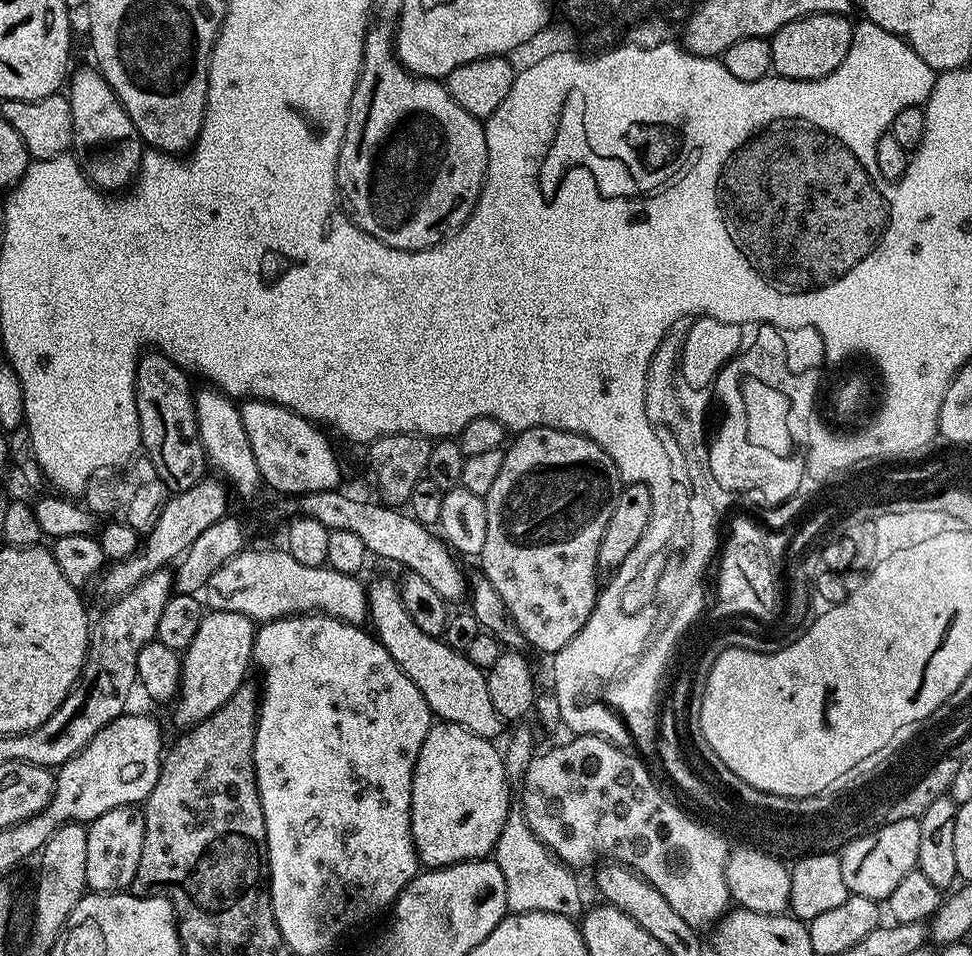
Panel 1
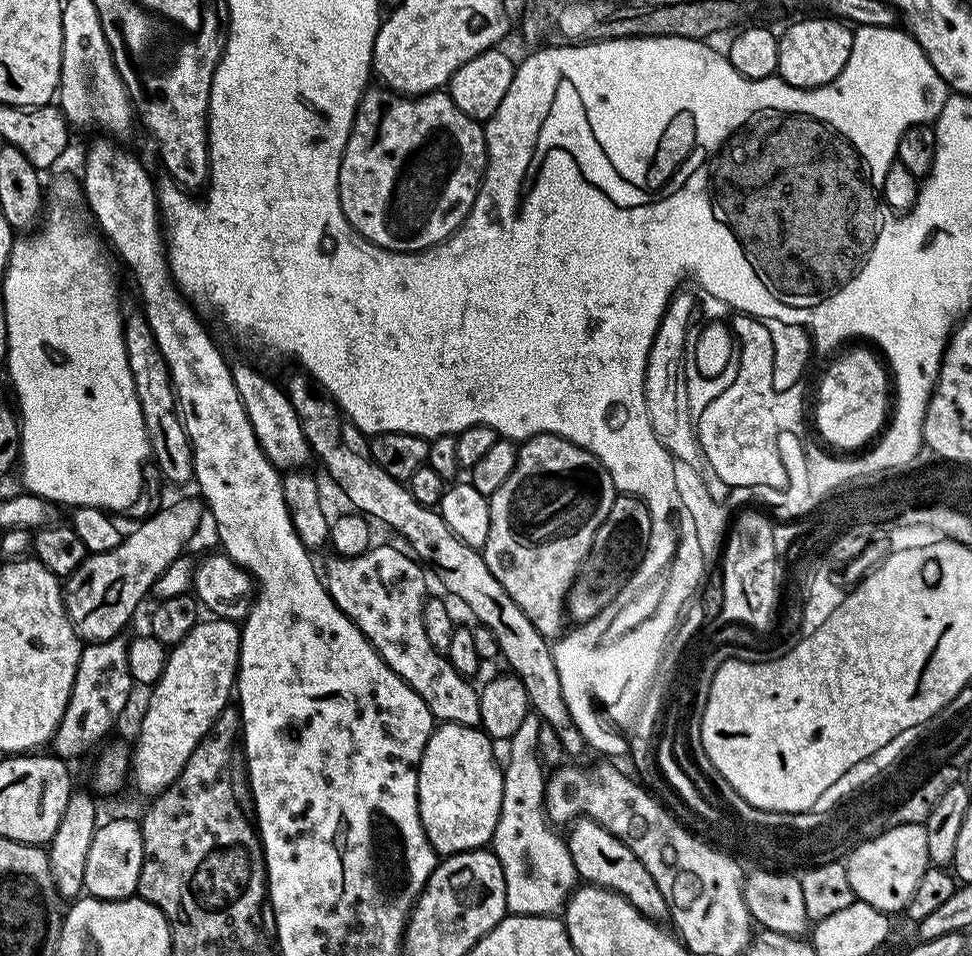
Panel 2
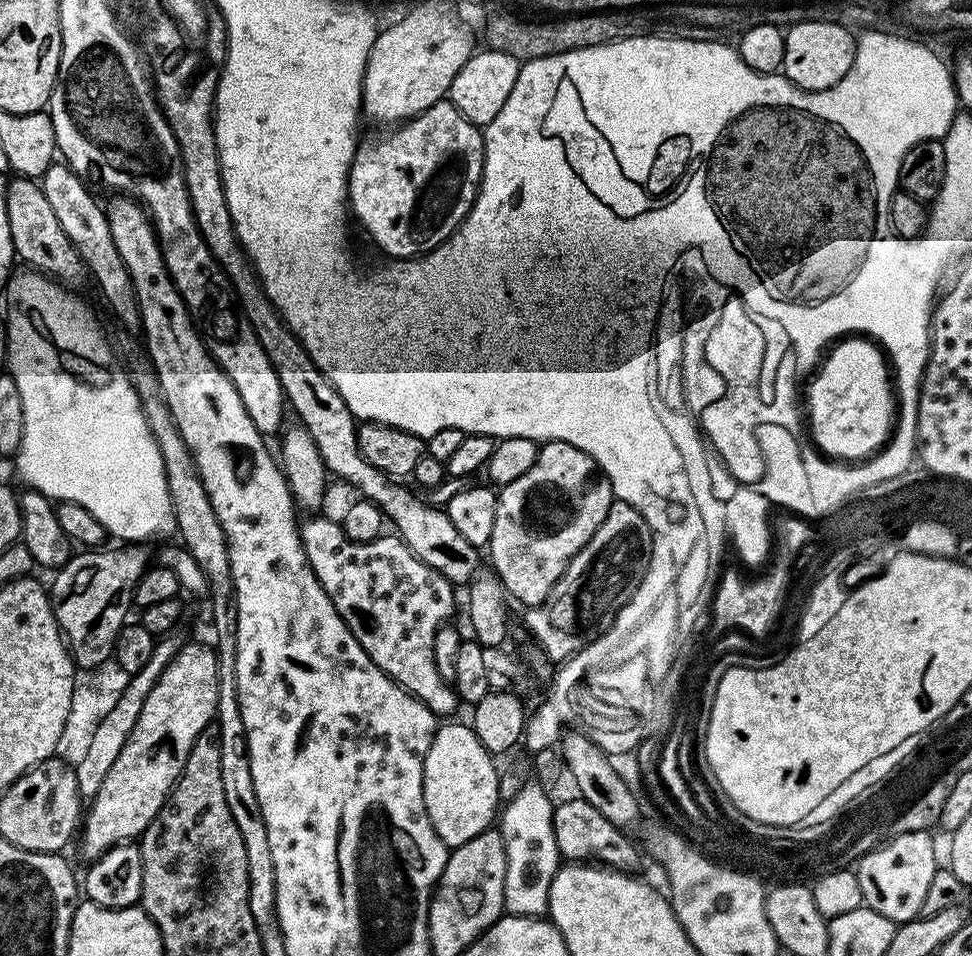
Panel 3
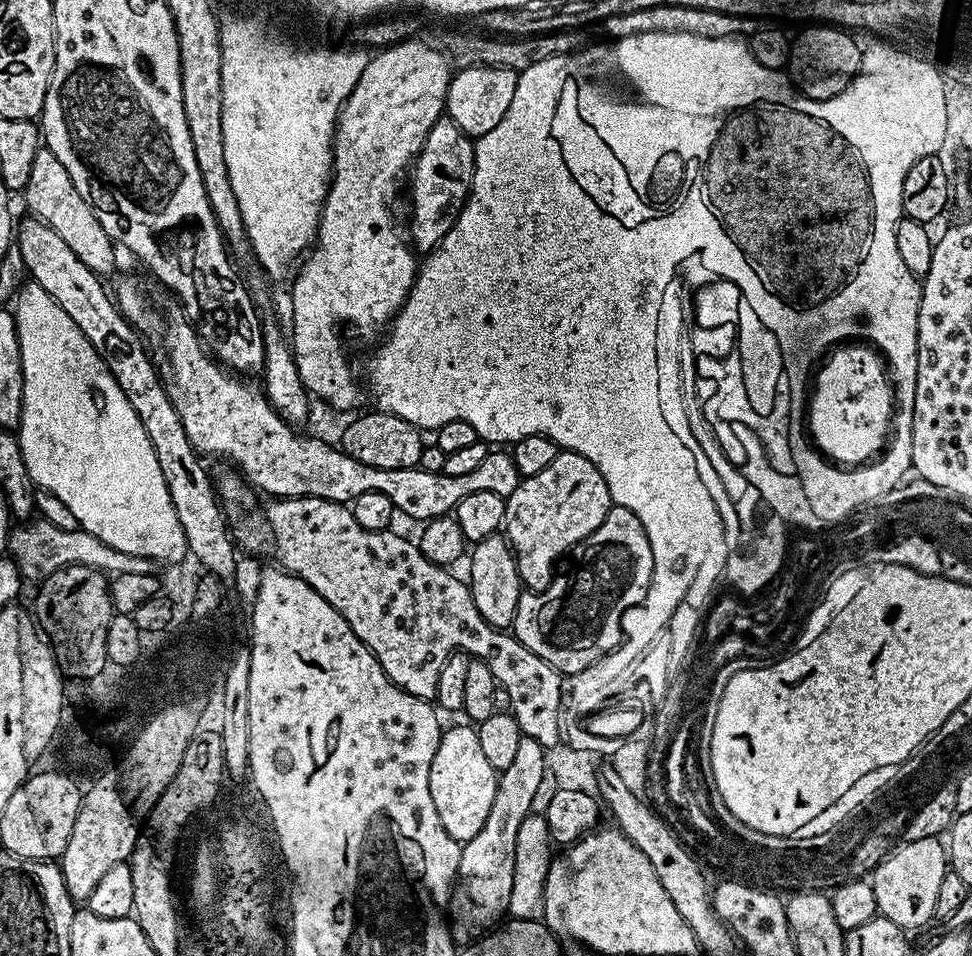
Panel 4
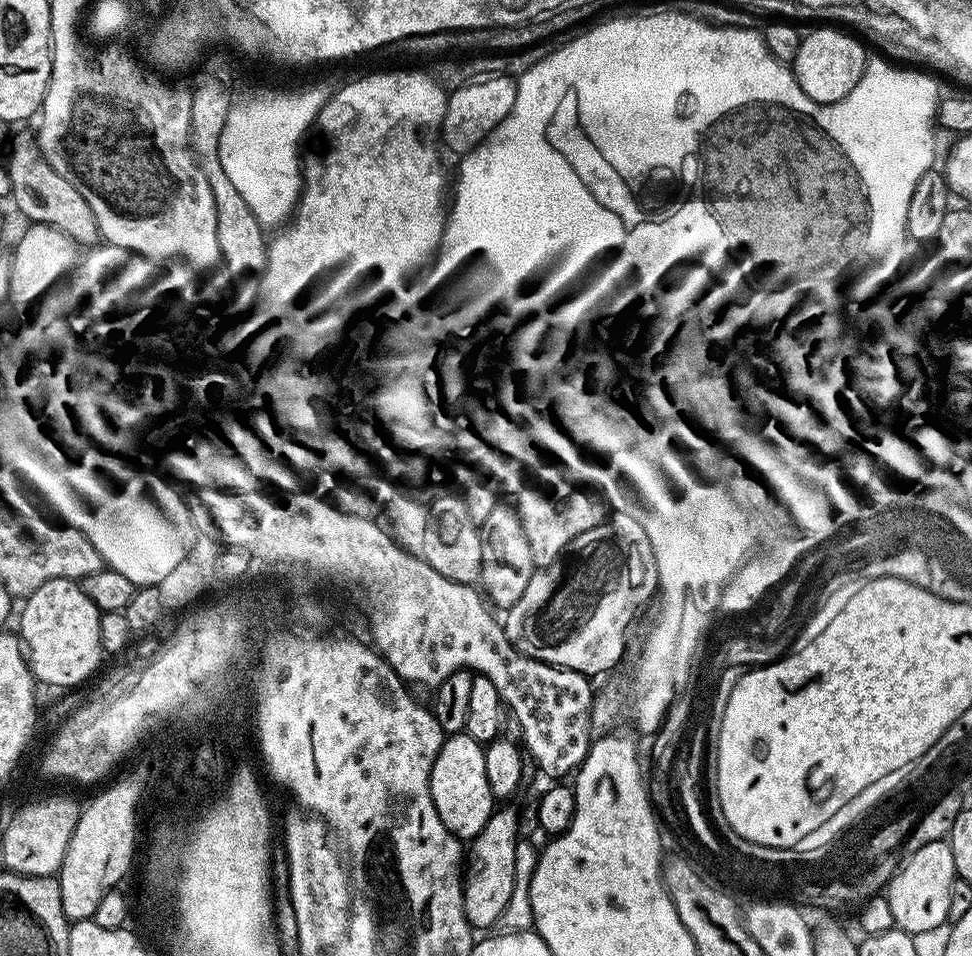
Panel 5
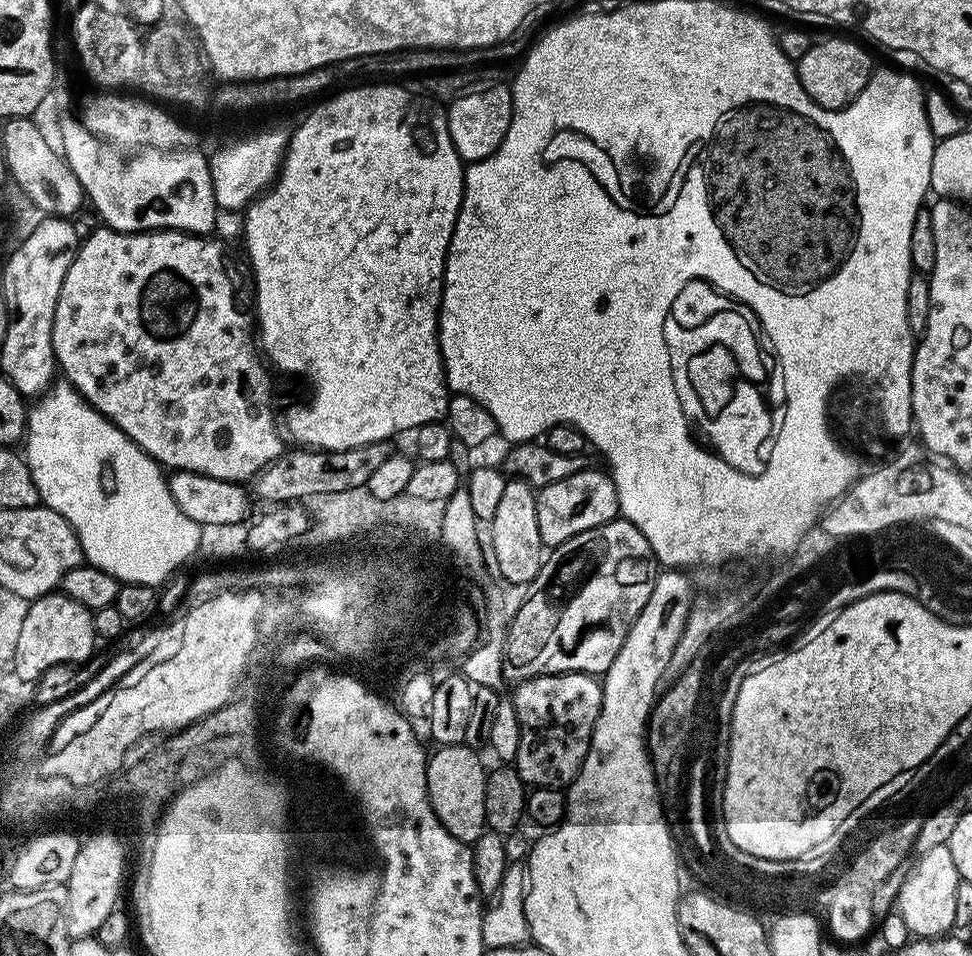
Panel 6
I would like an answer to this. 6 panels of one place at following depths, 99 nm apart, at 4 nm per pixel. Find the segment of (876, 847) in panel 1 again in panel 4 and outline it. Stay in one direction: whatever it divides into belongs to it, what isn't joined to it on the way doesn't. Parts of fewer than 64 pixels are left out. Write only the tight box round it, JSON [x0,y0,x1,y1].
[870,837,950,930]

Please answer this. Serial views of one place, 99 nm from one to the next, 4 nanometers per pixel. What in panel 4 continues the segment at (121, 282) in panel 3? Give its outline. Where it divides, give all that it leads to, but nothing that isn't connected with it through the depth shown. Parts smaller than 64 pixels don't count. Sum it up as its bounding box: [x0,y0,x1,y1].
[22,150,117,278]

